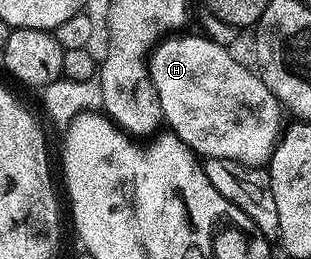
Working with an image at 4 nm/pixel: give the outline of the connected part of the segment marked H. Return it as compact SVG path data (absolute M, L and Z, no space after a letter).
M168 36L163 39L153 49L150 55L150 73L152 83L156 89L156 95L160 101L160 107L164 113L164 122L167 129L171 133L176 134L188 146L189 150L197 156L204 158L225 158L226 160L234 160L235 162L244 162L248 166L260 166L267 163L272 157L272 152L276 148L277 141L282 133L282 125L280 126L280 114L282 115L282 107L280 101L270 92L270 88L266 88L266 84L261 80L259 73L247 70L230 51L224 46L219 46L216 42L211 42L208 38L176 38L180 36Z

